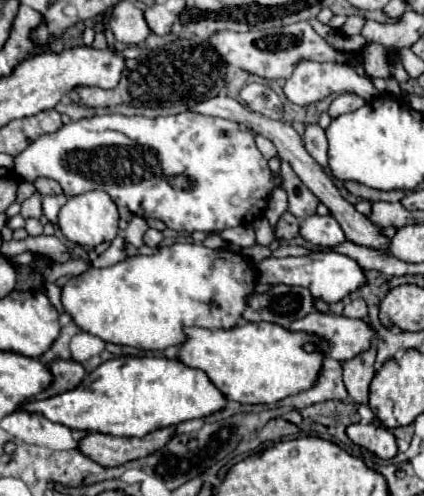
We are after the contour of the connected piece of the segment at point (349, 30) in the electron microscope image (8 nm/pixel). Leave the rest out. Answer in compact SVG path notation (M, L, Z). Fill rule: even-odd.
M351 16L351 18L347 18L347 20L345 20L345 24L343 24L343 26L339 26L339 30L337 30L337 32L339 32L341 36L345 36L345 38L347 38L347 36L355 36L355 34L359 34L359 30L361 30L363 22L365 22L365 20L363 20L363 18L359 18L359 16Z

